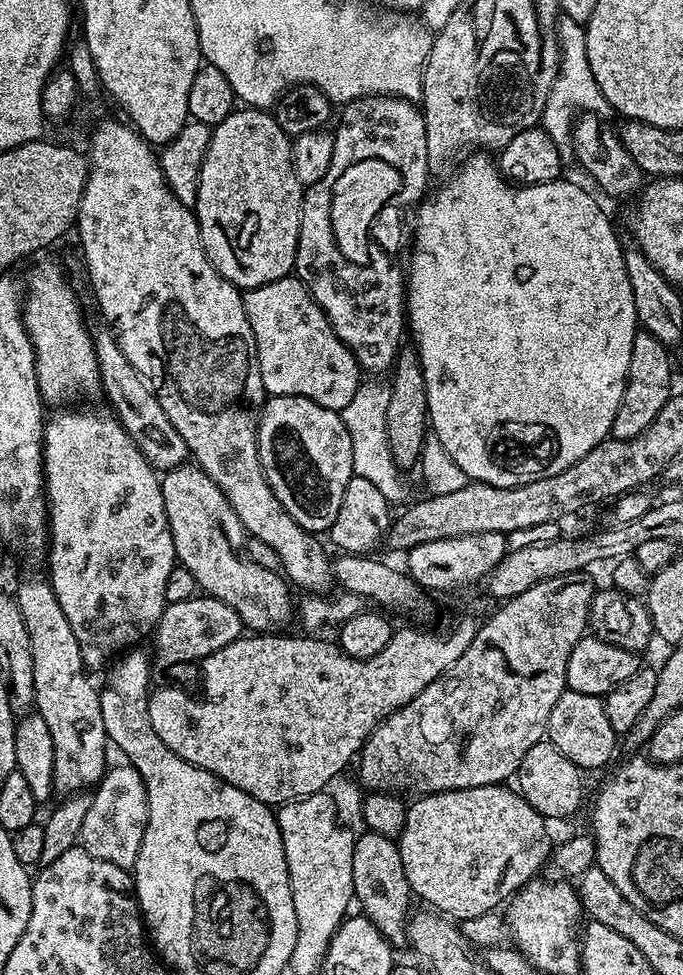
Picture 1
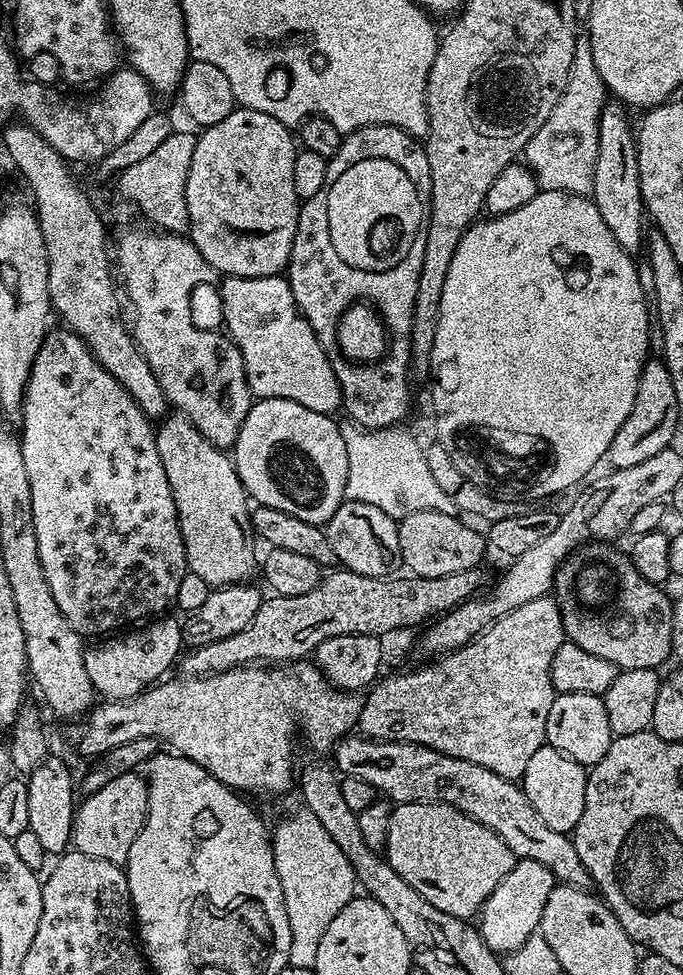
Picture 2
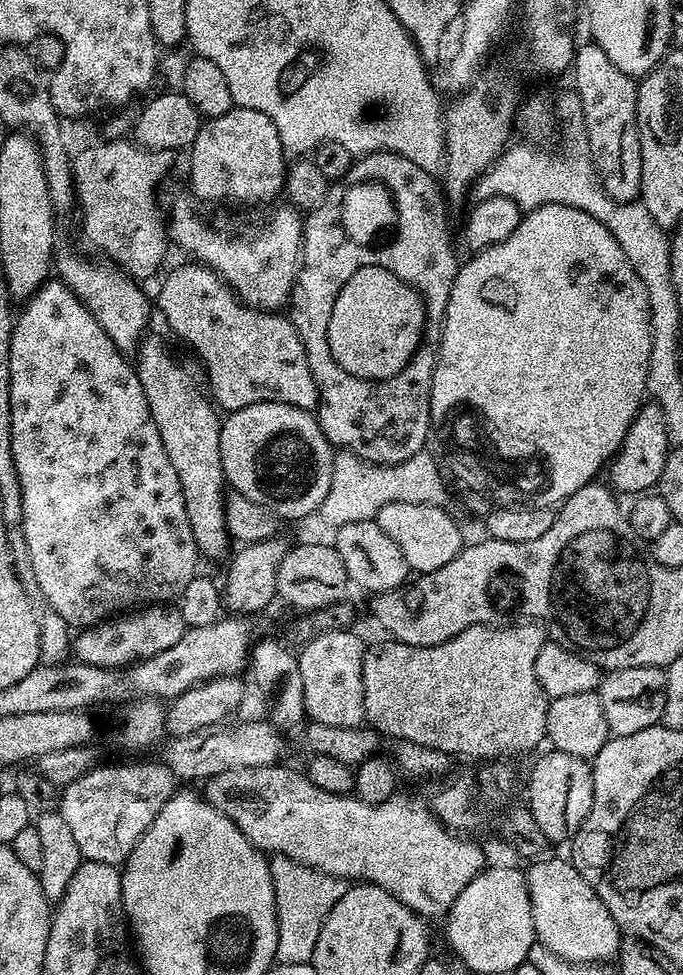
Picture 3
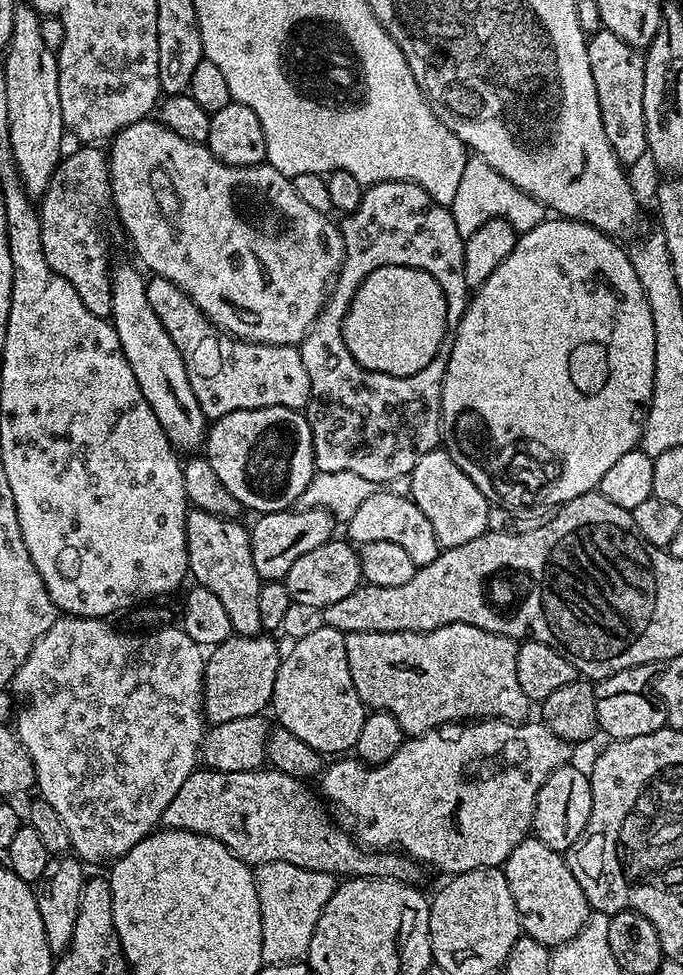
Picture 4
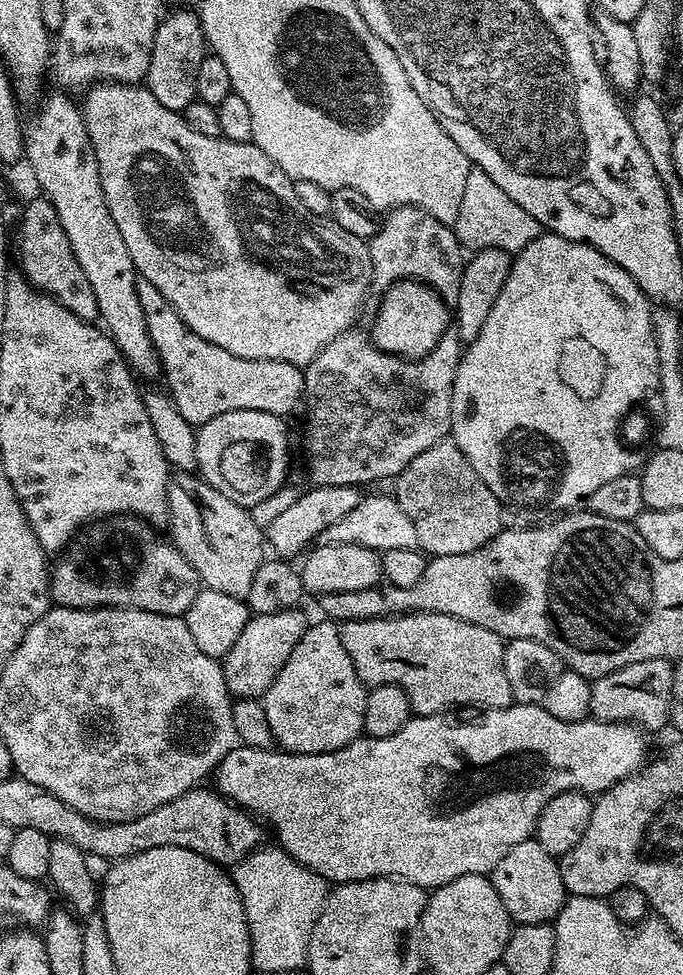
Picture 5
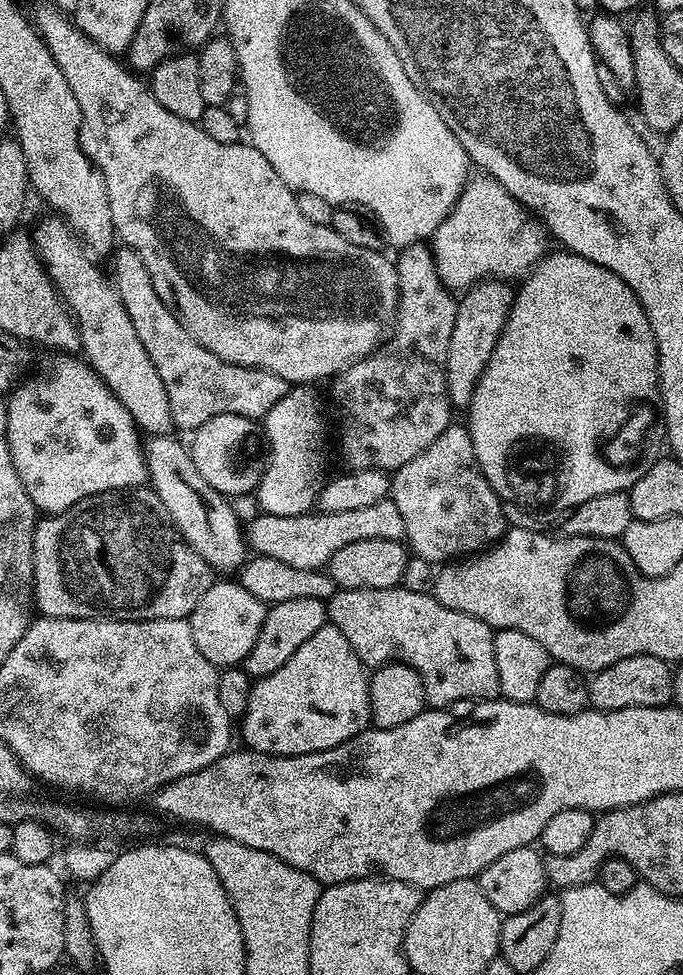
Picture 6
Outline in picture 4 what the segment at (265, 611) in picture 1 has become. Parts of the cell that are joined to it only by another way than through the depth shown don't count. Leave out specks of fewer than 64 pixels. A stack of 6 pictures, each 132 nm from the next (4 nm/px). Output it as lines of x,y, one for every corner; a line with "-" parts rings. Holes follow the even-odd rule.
135,263
132,264
120,264
117,268
115,265
111,269
110,323
118,334
118,342
122,342
122,354
126,354
126,362
130,362
134,378
138,378
142,395
146,402
150,402
150,410
154,410
154,418
158,418
158,422
162,422
162,430
166,430
166,438
181,453
192,454
199,449
196,448
199,444
201,447
205,443
210,422
202,414
202,406
198,406
198,398
194,394
194,386
190,386
190,374
182,362
182,354
178,354
178,346
174,346
170,334
166,334
166,326
158,322
158,314
154,314
150,306
145,273

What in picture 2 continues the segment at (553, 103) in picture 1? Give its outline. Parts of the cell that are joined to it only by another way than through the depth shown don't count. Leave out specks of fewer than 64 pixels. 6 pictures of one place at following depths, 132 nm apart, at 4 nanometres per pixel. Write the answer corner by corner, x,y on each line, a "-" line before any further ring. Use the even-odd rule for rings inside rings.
587,38
576,41
574,62
558,106
538,126
522,153
523,163
536,176
536,183
545,192
571,192
573,196
588,196
592,191
594,166
598,158
598,126
606,103
606,89
594,66
594,54

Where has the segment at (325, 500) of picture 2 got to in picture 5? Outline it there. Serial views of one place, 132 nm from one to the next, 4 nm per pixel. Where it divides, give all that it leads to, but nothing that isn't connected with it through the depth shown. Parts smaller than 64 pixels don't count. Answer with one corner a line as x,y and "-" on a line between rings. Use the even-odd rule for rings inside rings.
234,410
210,418
210,422
199,425
196,434
196,466
199,475
218,494
226,494
230,502
238,502
243,508
251,509
258,502
270,498
283,488
288,476
288,428
285,421
262,410

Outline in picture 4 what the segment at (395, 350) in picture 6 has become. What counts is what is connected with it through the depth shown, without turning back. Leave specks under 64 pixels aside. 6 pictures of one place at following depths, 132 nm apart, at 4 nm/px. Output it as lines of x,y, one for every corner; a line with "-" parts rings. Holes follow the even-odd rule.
391,180
365,187
362,202
353,212
347,213
338,227
344,239
344,265
336,273
318,318
308,327
307,334
300,339
302,366
310,374
310,398
306,415
317,472
349,472
361,478
370,478
378,486
388,486
391,480
408,478
424,454
434,451
442,440
442,382
448,369
448,353
441,350
428,366
410,377
371,372
356,364
343,340
343,320
351,300
360,284
371,271
382,266
406,266
430,274
445,292
448,303
448,323
456,325
468,309
470,289
466,282
464,261
465,237
458,234
451,211
443,204
436,204
422,186
405,180

